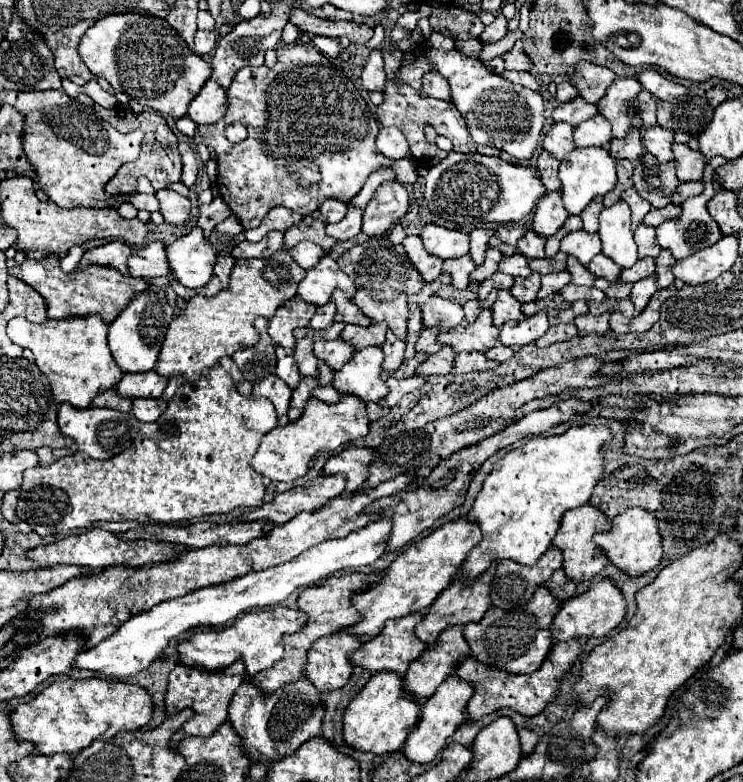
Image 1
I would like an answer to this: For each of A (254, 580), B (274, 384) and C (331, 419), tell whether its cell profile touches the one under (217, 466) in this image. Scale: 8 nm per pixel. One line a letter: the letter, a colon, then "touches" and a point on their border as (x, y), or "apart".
A: apart
B: touches (271, 403)
C: touches (255, 453)

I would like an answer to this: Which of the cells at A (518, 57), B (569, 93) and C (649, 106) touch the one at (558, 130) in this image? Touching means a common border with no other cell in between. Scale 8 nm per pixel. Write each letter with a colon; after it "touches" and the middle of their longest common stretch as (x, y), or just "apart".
A: apart
B: apart
C: apart

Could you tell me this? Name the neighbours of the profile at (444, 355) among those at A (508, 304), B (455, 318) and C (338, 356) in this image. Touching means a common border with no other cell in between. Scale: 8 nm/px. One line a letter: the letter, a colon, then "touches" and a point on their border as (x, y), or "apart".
A: apart
B: apart
C: apart

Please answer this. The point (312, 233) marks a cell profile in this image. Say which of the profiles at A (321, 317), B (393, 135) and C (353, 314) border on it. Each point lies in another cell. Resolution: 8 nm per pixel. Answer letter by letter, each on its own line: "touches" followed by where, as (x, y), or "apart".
A: apart
B: apart
C: apart

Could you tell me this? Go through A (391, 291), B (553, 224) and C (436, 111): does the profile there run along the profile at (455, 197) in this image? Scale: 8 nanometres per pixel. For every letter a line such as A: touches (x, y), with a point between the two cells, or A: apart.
A: apart
B: touches (542, 198)
C: touches (475, 153)

